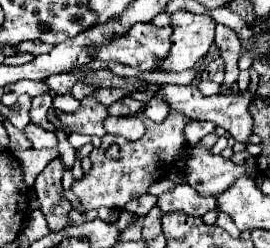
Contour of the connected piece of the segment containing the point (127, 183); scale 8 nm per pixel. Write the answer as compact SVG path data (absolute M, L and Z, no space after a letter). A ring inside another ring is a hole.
M143 109L139 113L135 113L135 117L145 121L145 127L147 127L145 135L137 141L129 141L129 139L119 137L119 135L103 137L103 145L99 149L91 151L91 163L93 163L91 171L81 181L73 183L71 191L77 195L77 199L85 207L85 211L99 209L99 207L123 209L127 201L145 195L147 189L155 181L163 179L171 171L171 167L175 163L175 157L181 153L181 149L185 149L187 141L185 141L185 135L183 135L183 127L187 125L189 119L181 111L171 111L171 115L167 117L165 123L149 121L143 115ZM111 145L119 147L119 157L117 159L109 159L105 155L105 151Z

